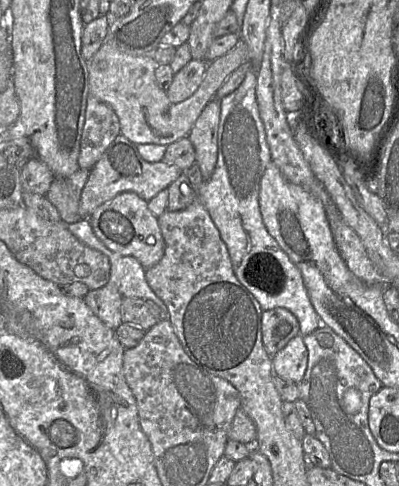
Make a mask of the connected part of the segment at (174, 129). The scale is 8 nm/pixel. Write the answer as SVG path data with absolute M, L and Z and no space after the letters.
M240 41L225 55L208 62L203 80L192 96L180 103L172 103L167 93L157 84L152 55L133 56L123 53L104 42L96 54L87 61L90 94L109 105L120 122L120 134L134 144L169 145L189 135L205 106L230 74L249 60L249 49Z

